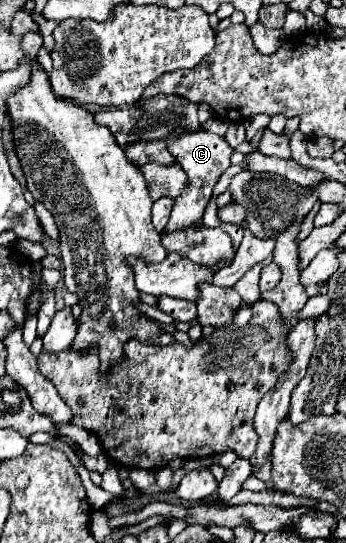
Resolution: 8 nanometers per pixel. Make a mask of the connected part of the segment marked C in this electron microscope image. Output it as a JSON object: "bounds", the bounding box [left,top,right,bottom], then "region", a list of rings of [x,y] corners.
{"bounds":[165,130,233,232],"region":[[[197,130],[195,134],[183,134],[183,136],[171,138],[171,140],[167,140],[167,148],[173,154],[173,158],[177,160],[177,164],[181,164],[181,168],[187,174],[187,188],[181,196],[175,198],[175,204],[171,210],[171,220],[165,228],[165,232],[173,232],[177,228],[185,228],[187,224],[195,224],[203,218],[205,206],[213,194],[217,180],[231,166],[229,158],[231,158],[233,148],[221,136],[205,132],[205,130]]]}

